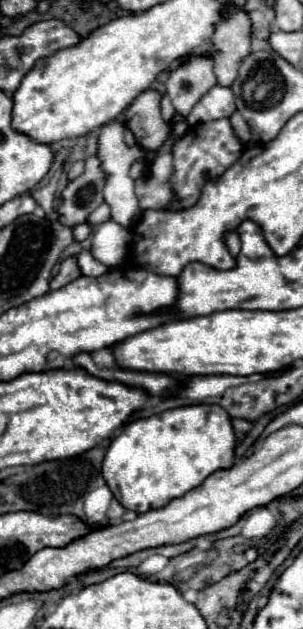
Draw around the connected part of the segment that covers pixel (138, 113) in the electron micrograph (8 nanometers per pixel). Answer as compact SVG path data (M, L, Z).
M147 89L125 111L125 127L133 131L137 145L149 151L159 149L171 133L171 125L161 117L159 101L161 93Z

